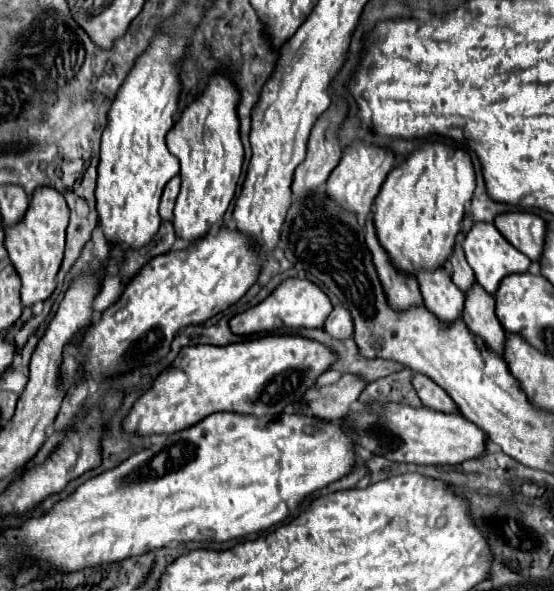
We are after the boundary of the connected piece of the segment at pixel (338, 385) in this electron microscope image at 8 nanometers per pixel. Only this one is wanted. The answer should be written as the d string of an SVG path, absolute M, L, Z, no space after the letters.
M343 374L335 384L323 386L321 396L309 402L313 416L321 420L341 420L349 412L349 404L359 398L367 382L355 374Z

